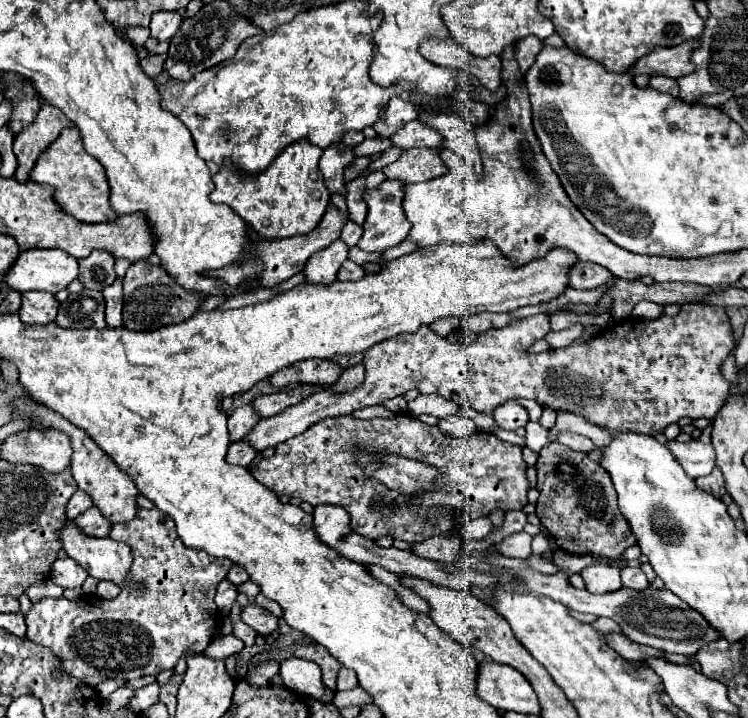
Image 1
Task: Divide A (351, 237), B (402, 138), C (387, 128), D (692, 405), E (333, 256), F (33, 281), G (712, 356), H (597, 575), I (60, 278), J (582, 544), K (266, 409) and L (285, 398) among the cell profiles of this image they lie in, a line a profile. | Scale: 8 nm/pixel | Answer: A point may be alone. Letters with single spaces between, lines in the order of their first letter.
A
B
C
D G
E
F I
H
J
K L

